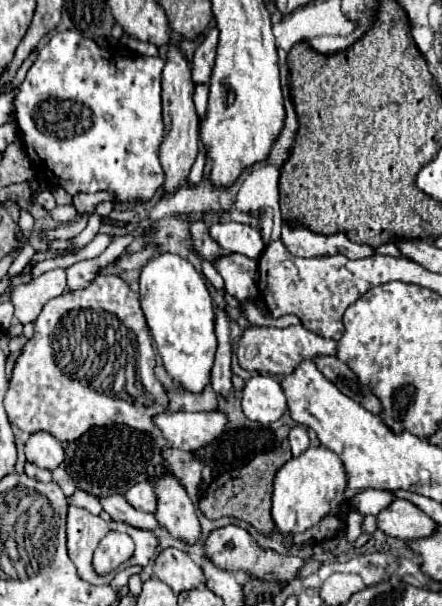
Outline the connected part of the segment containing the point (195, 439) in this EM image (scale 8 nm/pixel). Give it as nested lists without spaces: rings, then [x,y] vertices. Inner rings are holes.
[[[164,412],[154,416],[156,428],[162,432],[162,442],[168,448],[196,450],[216,440],[226,430],[222,412]]]

